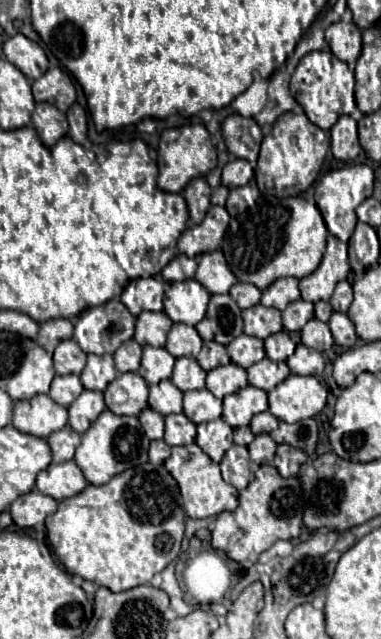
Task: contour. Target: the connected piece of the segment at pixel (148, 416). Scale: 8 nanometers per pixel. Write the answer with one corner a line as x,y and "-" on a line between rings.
147,407
145,411
141,411
139,421
149,439
163,439
163,417
159,413
155,413
153,409

